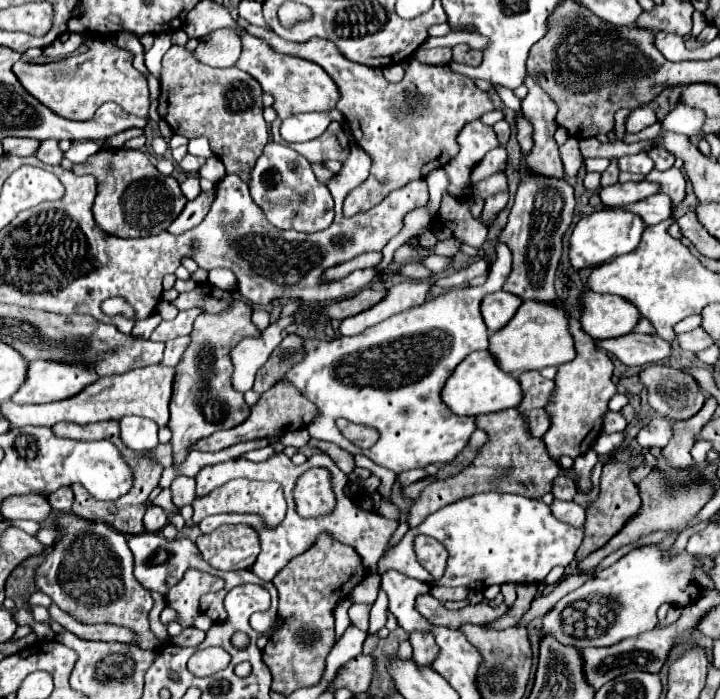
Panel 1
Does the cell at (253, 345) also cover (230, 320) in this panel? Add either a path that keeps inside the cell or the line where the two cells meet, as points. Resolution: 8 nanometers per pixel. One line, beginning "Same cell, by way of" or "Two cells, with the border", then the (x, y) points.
Two cells, with the border (243, 395), (232, 388), (230, 378), (233, 366), (229, 353), (232, 351), (232, 348), (238, 345), (242, 338), (257, 336), (261, 332)

